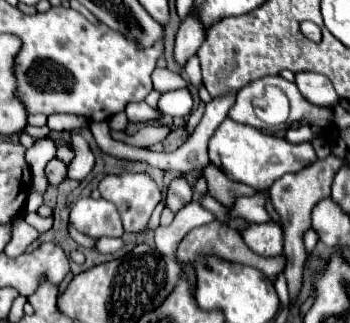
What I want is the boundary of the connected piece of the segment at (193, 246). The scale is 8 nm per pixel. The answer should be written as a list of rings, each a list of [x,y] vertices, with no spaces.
[[[211,221],[203,227],[192,229],[179,243],[175,256],[178,261],[194,263],[201,254],[215,255],[215,257],[221,257],[223,261],[233,261],[233,263],[255,267],[255,269],[263,271],[271,281],[275,281],[275,275],[279,271],[283,271],[283,267],[285,267],[285,257],[261,257],[261,255],[253,253],[237,231],[233,231],[231,227],[227,227],[219,221]]]

